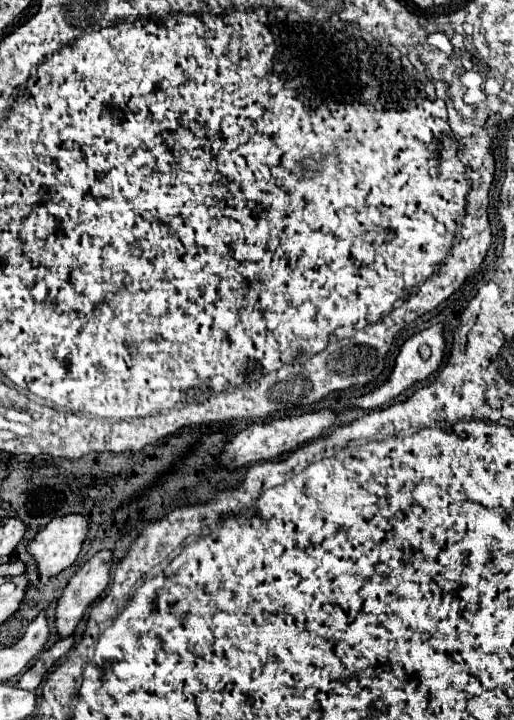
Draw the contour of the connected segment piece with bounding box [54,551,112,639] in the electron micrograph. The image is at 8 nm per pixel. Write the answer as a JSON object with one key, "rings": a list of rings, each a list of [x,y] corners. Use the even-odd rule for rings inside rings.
{"rings":[[[110,551],[96,553],[88,563],[84,563],[70,583],[64,587],[56,605],[56,633],[60,639],[70,637],[82,619],[88,605],[100,597],[110,581]]]}

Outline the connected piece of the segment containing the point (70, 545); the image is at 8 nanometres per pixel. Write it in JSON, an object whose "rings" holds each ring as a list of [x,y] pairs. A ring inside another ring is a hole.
{"rings":[[[82,515],[52,519],[32,541],[26,543],[26,551],[36,561],[36,571],[52,577],[70,567],[82,549],[86,533],[88,521]]]}

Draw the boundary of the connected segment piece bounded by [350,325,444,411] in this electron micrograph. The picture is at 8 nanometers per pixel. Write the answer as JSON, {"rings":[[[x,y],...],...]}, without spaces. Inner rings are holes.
{"rings":[[[434,325],[434,327],[430,327],[430,329],[422,331],[422,333],[416,333],[414,337],[410,337],[410,339],[402,345],[400,355],[396,357],[396,367],[394,367],[390,379],[388,379],[382,387],[374,389],[372,393],[366,393],[366,395],[360,395],[360,397],[352,399],[352,401],[350,401],[350,407],[358,407],[358,409],[370,411],[370,409],[378,409],[378,407],[390,403],[390,401],[396,399],[402,391],[410,389],[414,383],[428,379],[428,377],[438,369],[438,365],[440,365],[440,361],[442,361],[442,355],[444,355],[442,325]]]}

